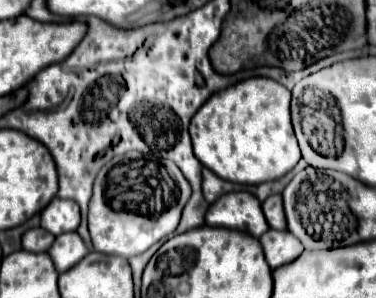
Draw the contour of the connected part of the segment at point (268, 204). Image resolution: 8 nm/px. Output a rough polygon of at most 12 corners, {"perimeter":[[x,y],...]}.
{"perimeter":[[270,195],[262,203],[272,229],[286,229],[282,195]]}

